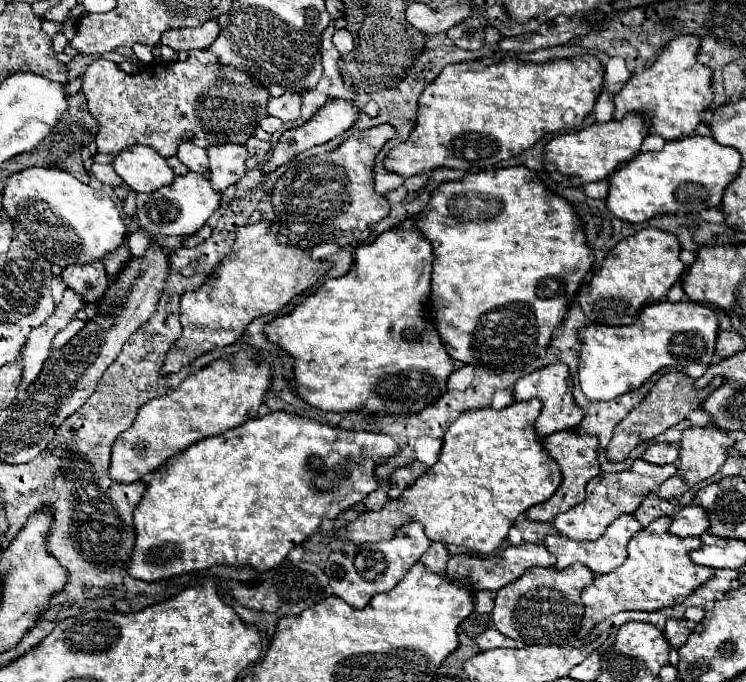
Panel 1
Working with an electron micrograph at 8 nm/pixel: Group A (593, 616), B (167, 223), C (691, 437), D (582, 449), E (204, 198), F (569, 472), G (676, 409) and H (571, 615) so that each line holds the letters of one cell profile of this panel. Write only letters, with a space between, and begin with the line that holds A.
A
B E
C
D F
G
H

